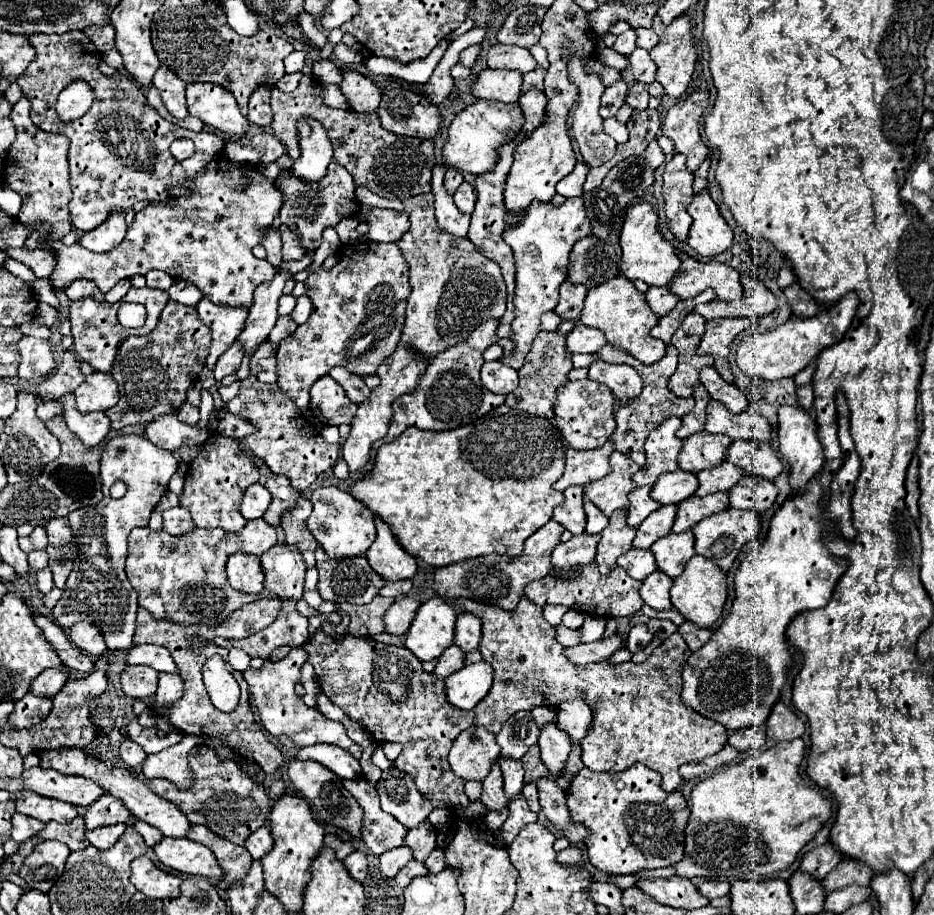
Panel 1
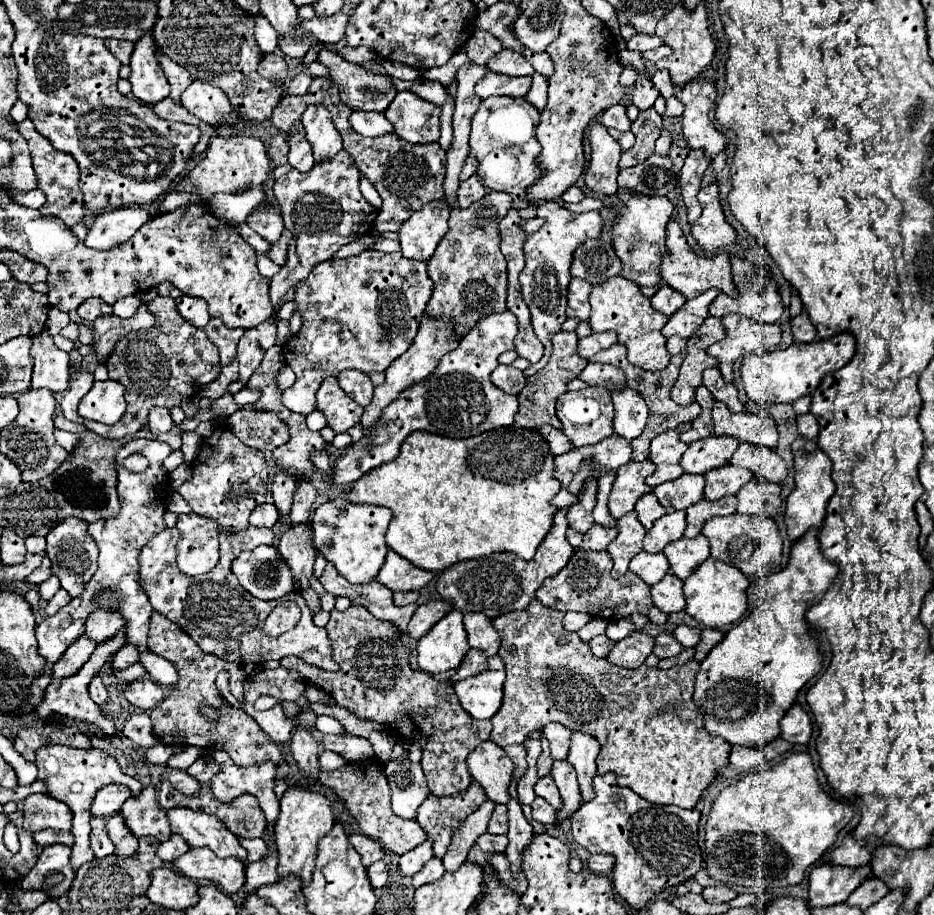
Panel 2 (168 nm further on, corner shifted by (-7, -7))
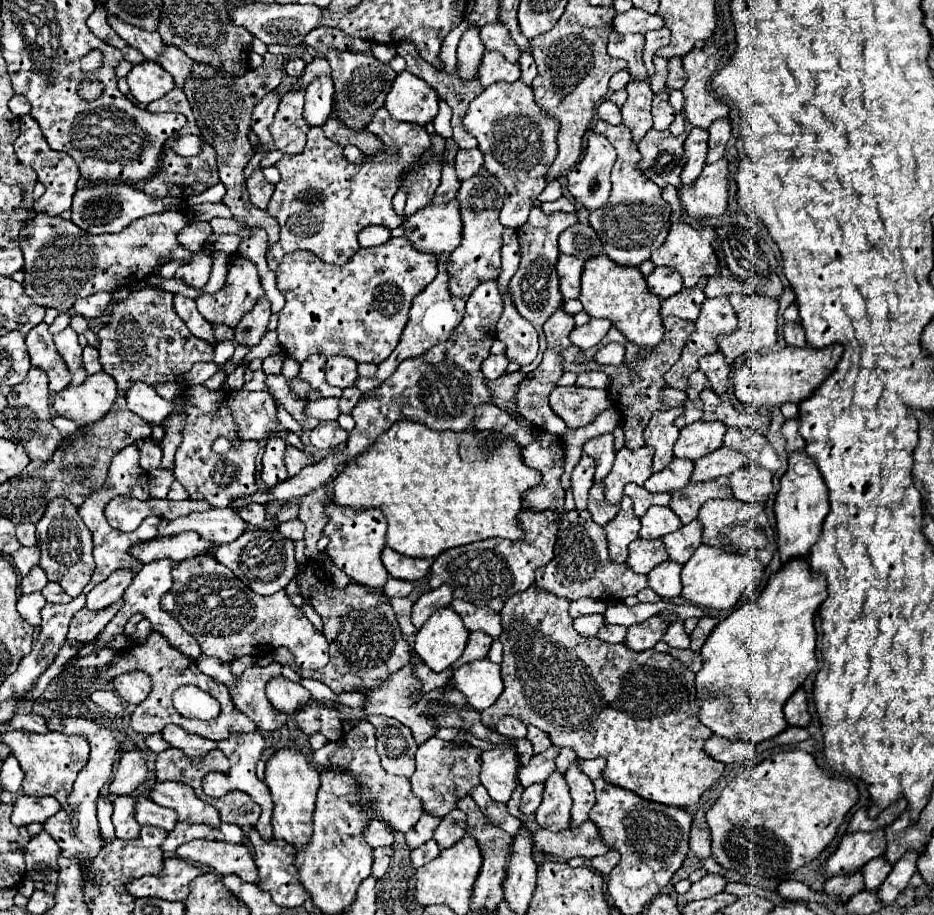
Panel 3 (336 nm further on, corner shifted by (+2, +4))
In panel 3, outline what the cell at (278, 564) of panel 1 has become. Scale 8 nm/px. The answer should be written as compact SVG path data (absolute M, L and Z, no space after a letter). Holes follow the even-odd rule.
M299 519L285 521L285 523L281 523L277 529L279 529L281 535L285 535L287 539L291 539L291 541L295 541L295 543L301 541L303 535L305 535L305 525L303 525Z

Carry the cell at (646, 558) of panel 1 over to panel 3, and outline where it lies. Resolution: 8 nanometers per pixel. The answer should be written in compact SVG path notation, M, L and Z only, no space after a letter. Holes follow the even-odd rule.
M635 539L629 543L629 557L627 565L635 573L649 573L655 565L667 561L667 553L661 539Z

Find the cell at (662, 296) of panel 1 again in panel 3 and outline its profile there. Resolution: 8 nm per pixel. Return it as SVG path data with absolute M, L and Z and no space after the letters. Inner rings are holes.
M657 267L649 277L647 277L647 287L653 295L659 295L661 299L667 299L683 289L681 277L675 273L675 269L667 267Z

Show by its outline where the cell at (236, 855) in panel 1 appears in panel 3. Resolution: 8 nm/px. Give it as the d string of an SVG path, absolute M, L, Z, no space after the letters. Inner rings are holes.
M155 783L149 789L149 797L157 805L175 809L177 815L179 815L179 821L205 823L213 829L217 829L221 825L219 811L213 805L203 803L193 793L193 789L189 789L187 785L181 785L181 783Z

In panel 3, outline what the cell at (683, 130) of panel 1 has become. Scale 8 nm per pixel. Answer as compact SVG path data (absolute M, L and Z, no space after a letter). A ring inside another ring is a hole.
M713 43L695 47L683 57L683 69L687 75L687 81L681 89L685 95L683 115L687 123L693 127L709 129L711 123L729 115L729 107L719 103L707 87L721 57L723 49L719 49Z

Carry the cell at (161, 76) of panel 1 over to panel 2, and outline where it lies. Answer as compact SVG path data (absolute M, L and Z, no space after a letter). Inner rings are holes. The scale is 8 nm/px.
M156 48L156 52L158 52L158 64L162 66L162 70L164 70L164 74L166 74L168 82L172 86L170 98L174 98L176 102L180 102L180 94L182 94L182 90L188 88L188 84L192 82L192 76L186 72L186 68L182 68L180 64L176 64L168 56L164 56L160 48Z

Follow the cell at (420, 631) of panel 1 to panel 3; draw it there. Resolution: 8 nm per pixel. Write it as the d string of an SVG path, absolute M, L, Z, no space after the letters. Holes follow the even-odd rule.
M441 607L415 633L415 653L439 673L461 657L467 637L461 617L451 607Z

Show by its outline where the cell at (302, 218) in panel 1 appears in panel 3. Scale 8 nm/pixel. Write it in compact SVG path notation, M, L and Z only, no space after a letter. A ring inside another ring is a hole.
M381 107L371 119L371 131L377 133L387 147L387 155L397 157L365 157L363 165L349 165L343 157L343 147L335 145L323 135L321 129L309 129L307 147L299 155L283 155L275 163L281 173L281 181L275 185L269 213L281 225L279 241L267 251L269 269L275 271L283 255L297 249L309 249L327 263L343 265L359 249L357 233L367 225L383 225L395 229L403 217L397 217L391 207L391 197L397 193L399 177L427 147L429 135L425 127L401 123L389 117ZM345 161L345 165L341 163Z

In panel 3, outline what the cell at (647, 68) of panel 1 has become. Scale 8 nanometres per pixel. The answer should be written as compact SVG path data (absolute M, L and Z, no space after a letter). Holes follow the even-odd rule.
M677 57L667 59L667 67L669 67L667 87L669 87L669 89L681 89L681 87L685 85L685 71L683 71L681 59L677 59Z

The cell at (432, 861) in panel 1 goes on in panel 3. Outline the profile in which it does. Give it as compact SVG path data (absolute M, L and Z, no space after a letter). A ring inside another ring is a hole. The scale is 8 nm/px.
M455 807L451 813L447 813L441 819L439 827L435 829L433 839L439 843L441 849L447 849L447 847L453 847L457 841L463 839L465 829L467 829L467 815Z

